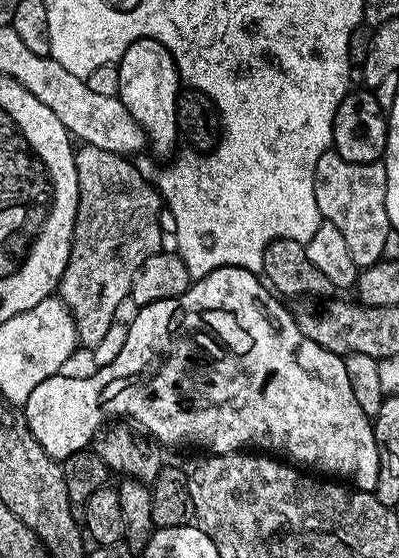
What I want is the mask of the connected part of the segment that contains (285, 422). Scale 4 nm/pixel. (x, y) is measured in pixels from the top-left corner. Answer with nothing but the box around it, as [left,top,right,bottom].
[24,265,380,492]

